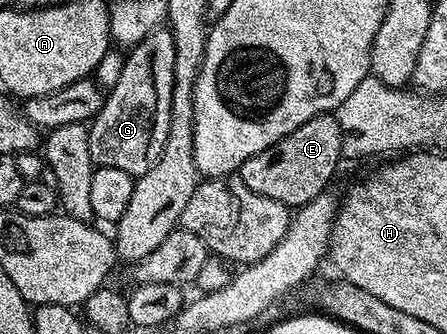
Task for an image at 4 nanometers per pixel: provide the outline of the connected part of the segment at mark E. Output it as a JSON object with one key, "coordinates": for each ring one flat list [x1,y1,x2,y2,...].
{"coordinates":[[335,115,315,116,310,118,310,122,298,126,298,130,286,134,274,146,262,150,262,154,242,162,238,179,250,186,254,194,262,194,262,198,274,198,274,202,282,202,289,210,295,210,331,185,328,183,336,167,342,164,341,150,342,130]]}

